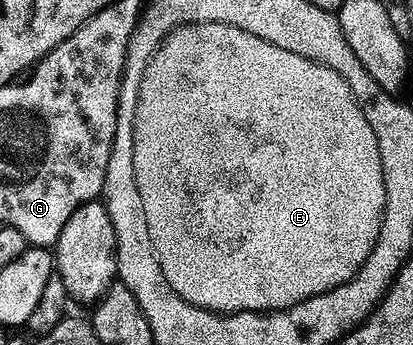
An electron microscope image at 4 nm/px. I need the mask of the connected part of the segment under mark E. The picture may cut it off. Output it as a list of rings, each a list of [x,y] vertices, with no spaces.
[[[190,22],[187,26],[178,26],[161,42],[154,56],[149,58],[148,67],[142,76],[142,84],[138,92],[138,104],[134,112],[134,180],[138,184],[138,193],[142,195],[142,208],[146,211],[146,224],[150,228],[150,244],[154,244],[154,252],[158,256],[158,264],[162,268],[162,276],[166,276],[166,284],[182,296],[191,306],[210,310],[218,314],[238,314],[241,312],[271,312],[289,310],[294,304],[310,300],[322,292],[330,292],[342,284],[346,284],[362,268],[362,264],[370,256],[374,244],[378,240],[380,225],[384,219],[384,173],[382,160],[378,152],[378,140],[374,136],[374,128],[362,116],[362,108],[354,100],[346,80],[334,72],[334,68],[326,68],[314,60],[306,60],[306,56],[298,56],[294,52],[286,52],[286,48],[278,48],[278,44],[270,44],[250,32],[230,24],[217,22]]]

